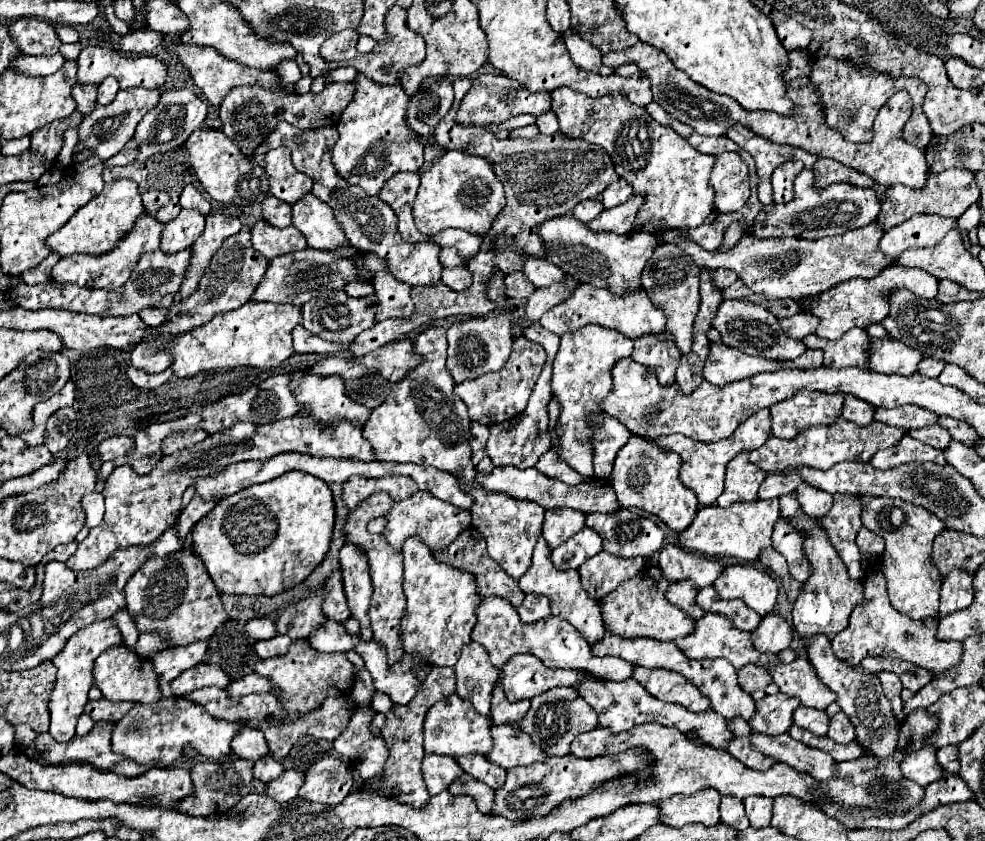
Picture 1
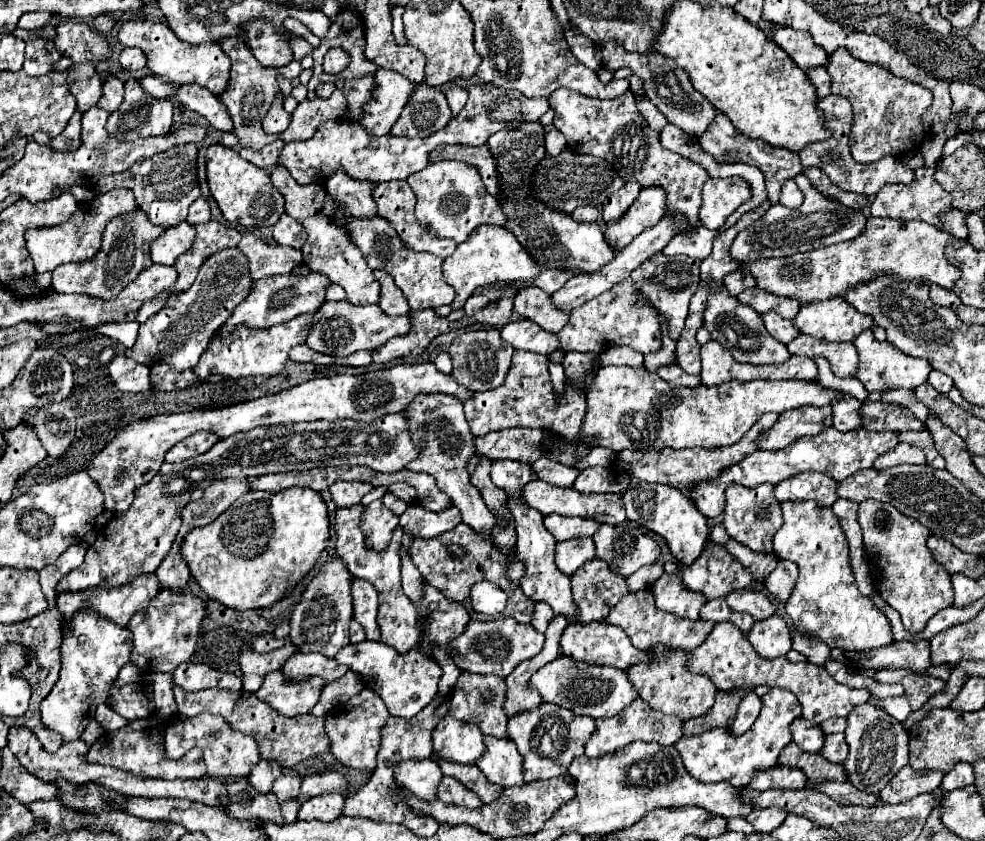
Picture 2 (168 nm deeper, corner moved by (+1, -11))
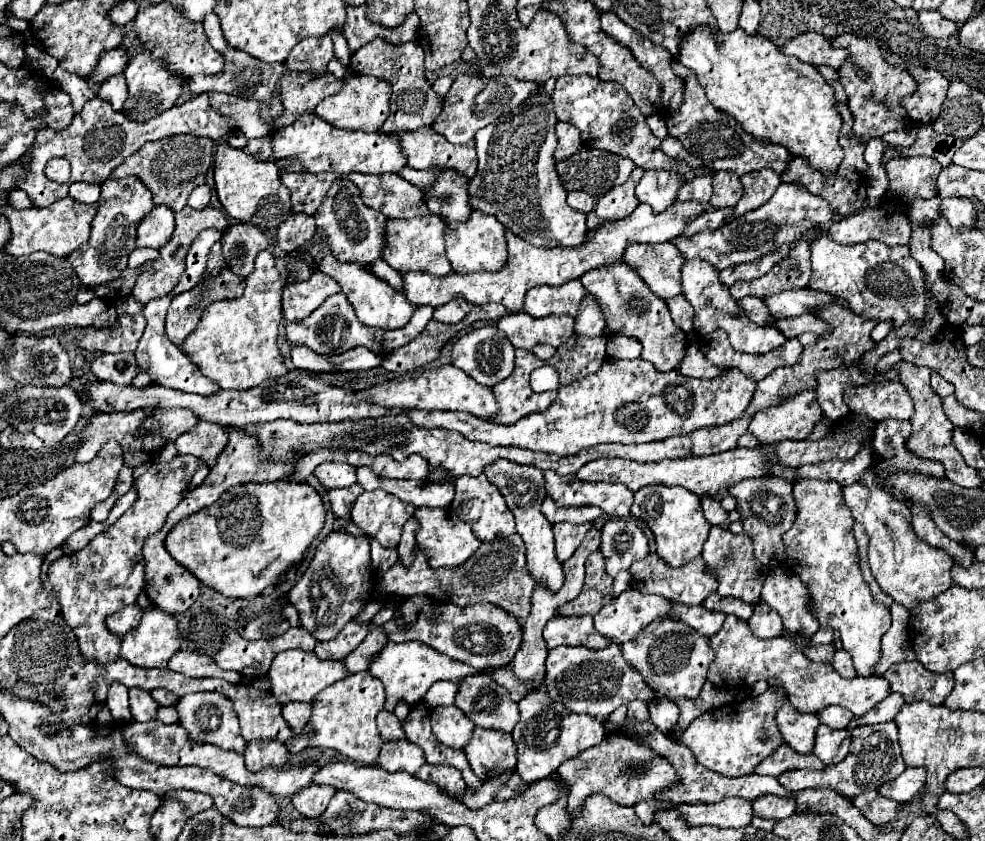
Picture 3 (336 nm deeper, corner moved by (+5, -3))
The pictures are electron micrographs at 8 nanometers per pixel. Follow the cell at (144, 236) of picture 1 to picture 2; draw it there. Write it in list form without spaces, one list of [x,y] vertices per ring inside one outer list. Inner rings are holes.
[[[140,209],[128,215],[118,215],[106,225],[102,247],[94,259],[86,259],[84,263],[68,263],[68,265],[56,267],[56,271],[52,273],[54,291],[84,293],[98,299],[116,297],[124,287],[132,283],[132,279],[136,279],[136,275],[140,275],[140,271],[152,265],[150,245],[154,239],[162,235],[162,231],[164,227],[156,227],[154,223],[150,223],[150,219]]]

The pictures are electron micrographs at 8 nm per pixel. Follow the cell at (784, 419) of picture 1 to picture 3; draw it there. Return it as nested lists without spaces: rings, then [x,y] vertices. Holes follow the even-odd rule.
[[[804,391],[782,405],[760,411],[752,419],[748,433],[752,433],[762,445],[780,439],[806,439],[820,419],[822,409],[816,401],[816,393]]]

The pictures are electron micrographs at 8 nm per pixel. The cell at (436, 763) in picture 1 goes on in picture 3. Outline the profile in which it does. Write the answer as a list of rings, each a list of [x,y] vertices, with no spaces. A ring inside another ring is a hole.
[[[408,741],[384,743],[380,757],[378,757],[378,765],[388,773],[406,771],[406,773],[414,775],[424,763],[426,763],[426,759],[424,759],[424,753],[420,751],[420,747],[416,747],[414,743],[408,743]]]

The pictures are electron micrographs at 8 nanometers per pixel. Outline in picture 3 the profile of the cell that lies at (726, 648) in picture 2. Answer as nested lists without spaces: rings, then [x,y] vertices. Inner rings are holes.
[[[726,615],[722,629],[708,639],[708,645],[716,653],[716,659],[708,669],[710,683],[728,691],[744,691],[756,681],[778,679],[784,685],[792,707],[800,713],[818,713],[822,707],[840,705],[850,709],[856,717],[862,717],[890,693],[890,685],[884,677],[844,679],[834,671],[832,665],[810,661],[786,637],[756,639],[752,631],[748,631],[748,623],[736,619],[734,615]]]

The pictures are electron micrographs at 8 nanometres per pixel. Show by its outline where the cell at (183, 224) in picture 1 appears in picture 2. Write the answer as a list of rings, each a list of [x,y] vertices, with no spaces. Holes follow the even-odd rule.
[[[186,221],[176,227],[164,229],[164,235],[160,235],[160,239],[156,239],[156,243],[152,243],[150,247],[152,261],[162,265],[174,265],[178,255],[188,251],[188,247],[194,243],[194,235],[194,227]]]

